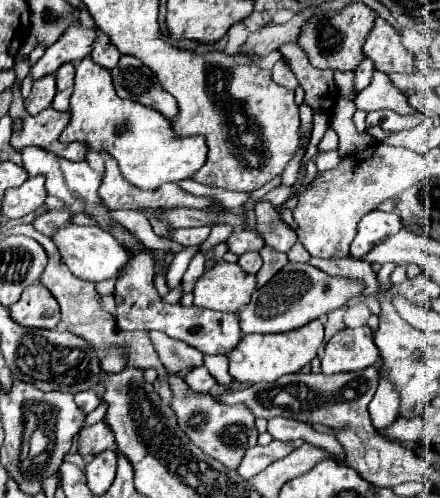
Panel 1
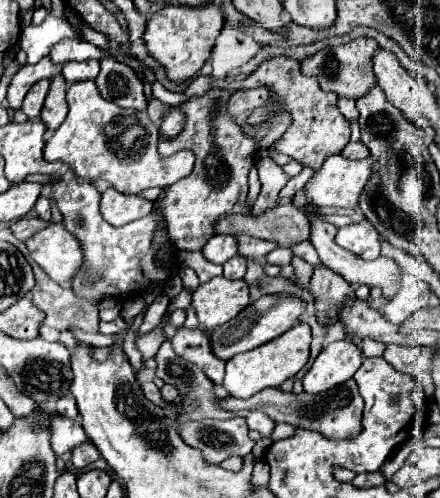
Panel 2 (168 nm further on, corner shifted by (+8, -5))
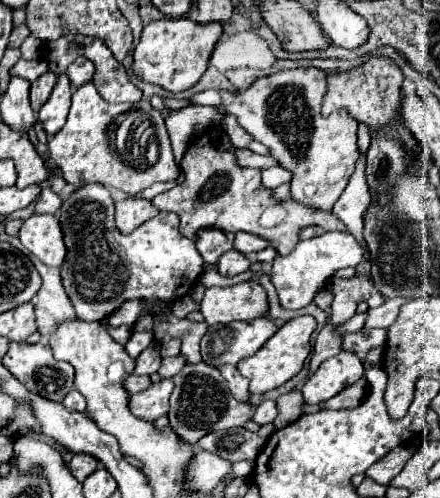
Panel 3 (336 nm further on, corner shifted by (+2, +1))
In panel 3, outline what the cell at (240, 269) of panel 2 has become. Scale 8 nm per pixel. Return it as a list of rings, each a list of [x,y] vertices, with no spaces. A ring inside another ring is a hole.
[[[228,250],[218,258],[216,266],[222,276],[236,276],[236,274],[246,272],[250,268],[250,260],[236,250]]]

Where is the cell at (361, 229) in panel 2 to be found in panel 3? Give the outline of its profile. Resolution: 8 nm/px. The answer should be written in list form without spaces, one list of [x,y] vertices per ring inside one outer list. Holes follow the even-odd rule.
[[[326,232],[322,236],[298,242],[288,256],[276,256],[272,262],[270,280],[276,286],[280,304],[288,310],[300,310],[314,302],[318,290],[326,288],[326,282],[334,276],[334,272],[348,266],[358,266],[362,256],[364,256],[364,248],[358,244],[358,240],[352,234]]]

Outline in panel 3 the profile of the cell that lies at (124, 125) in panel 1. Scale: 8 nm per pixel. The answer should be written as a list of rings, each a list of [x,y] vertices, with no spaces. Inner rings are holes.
[[[92,82],[74,90],[68,122],[48,140],[48,154],[68,184],[80,188],[82,182],[98,182],[122,190],[126,196],[136,196],[154,182],[176,180],[180,174],[174,164],[164,118],[150,106],[150,102],[110,104],[98,96]],[[154,150],[158,152],[156,164]]]

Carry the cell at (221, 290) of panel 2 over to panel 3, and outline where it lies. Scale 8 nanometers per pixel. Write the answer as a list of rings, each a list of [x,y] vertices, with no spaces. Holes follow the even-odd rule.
[[[248,280],[228,288],[208,288],[200,304],[206,324],[226,324],[232,320],[254,320],[268,314],[266,290]]]

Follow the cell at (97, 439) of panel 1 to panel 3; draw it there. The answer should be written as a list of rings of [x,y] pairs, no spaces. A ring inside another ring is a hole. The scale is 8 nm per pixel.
[[[74,454],[70,464],[68,464],[72,476],[78,482],[84,482],[96,468],[98,468],[98,460],[94,460],[92,456],[82,456],[82,454]]]

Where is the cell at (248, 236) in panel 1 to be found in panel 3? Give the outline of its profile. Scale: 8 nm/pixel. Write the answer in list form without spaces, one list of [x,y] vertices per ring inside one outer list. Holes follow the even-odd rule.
[[[206,228],[198,232],[196,250],[200,252],[206,264],[214,264],[222,252],[232,248],[232,240],[234,240],[232,232],[222,232],[218,228]]]

